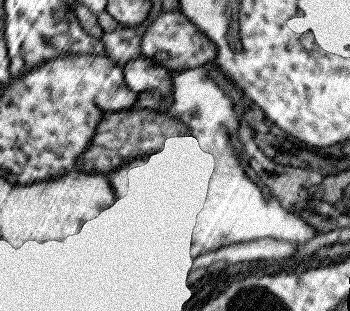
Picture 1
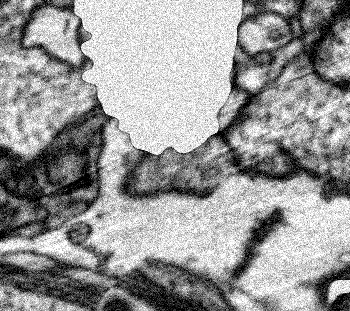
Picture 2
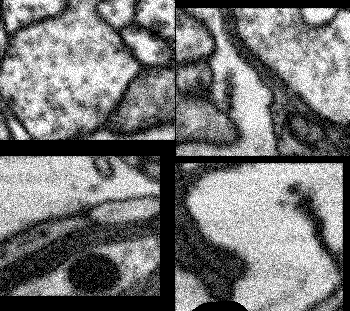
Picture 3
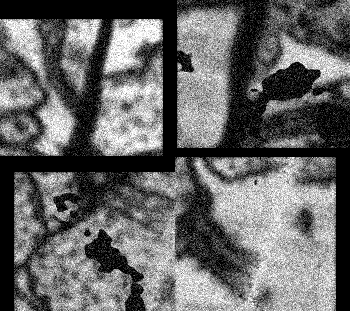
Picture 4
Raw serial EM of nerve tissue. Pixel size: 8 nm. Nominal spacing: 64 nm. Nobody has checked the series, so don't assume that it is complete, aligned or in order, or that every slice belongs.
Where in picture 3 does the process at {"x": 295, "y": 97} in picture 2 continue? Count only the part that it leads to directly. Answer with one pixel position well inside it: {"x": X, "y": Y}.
{"x": 61, "y": 77}

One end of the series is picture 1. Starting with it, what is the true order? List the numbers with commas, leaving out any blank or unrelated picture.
1, 3, 2, 4

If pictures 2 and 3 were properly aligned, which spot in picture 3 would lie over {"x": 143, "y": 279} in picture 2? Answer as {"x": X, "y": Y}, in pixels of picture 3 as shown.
{"x": 66, "y": 243}

